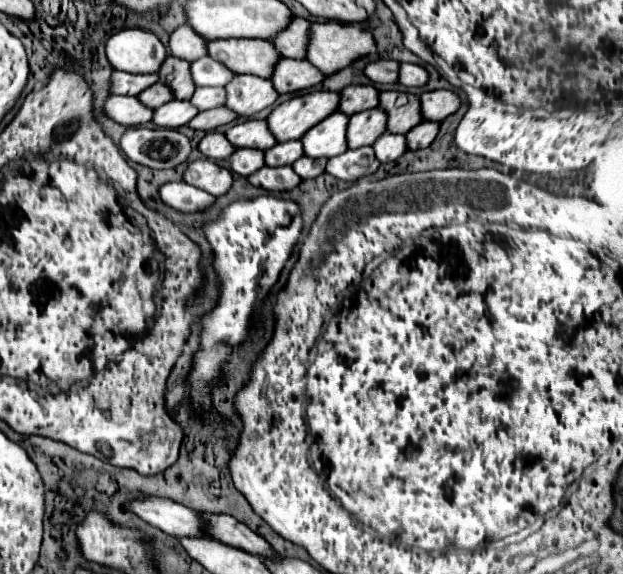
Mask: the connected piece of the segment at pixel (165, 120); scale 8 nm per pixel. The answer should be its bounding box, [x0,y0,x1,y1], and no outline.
[154,101,198,129]

